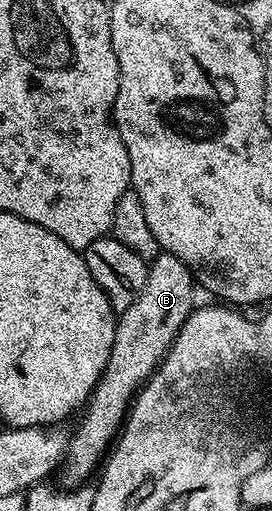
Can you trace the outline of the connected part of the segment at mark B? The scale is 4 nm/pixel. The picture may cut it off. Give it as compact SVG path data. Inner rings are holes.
M161 252L148 266L146 287L130 303L128 309L119 314L114 335L114 347L106 363L104 373L96 388L92 390L86 410L88 414L80 421L76 434L71 434L62 462L65 486L80 487L88 476L101 468L106 454L111 450L138 392L160 367L161 360L176 341L180 328L192 312L198 294L198 282L192 270L182 259Z

